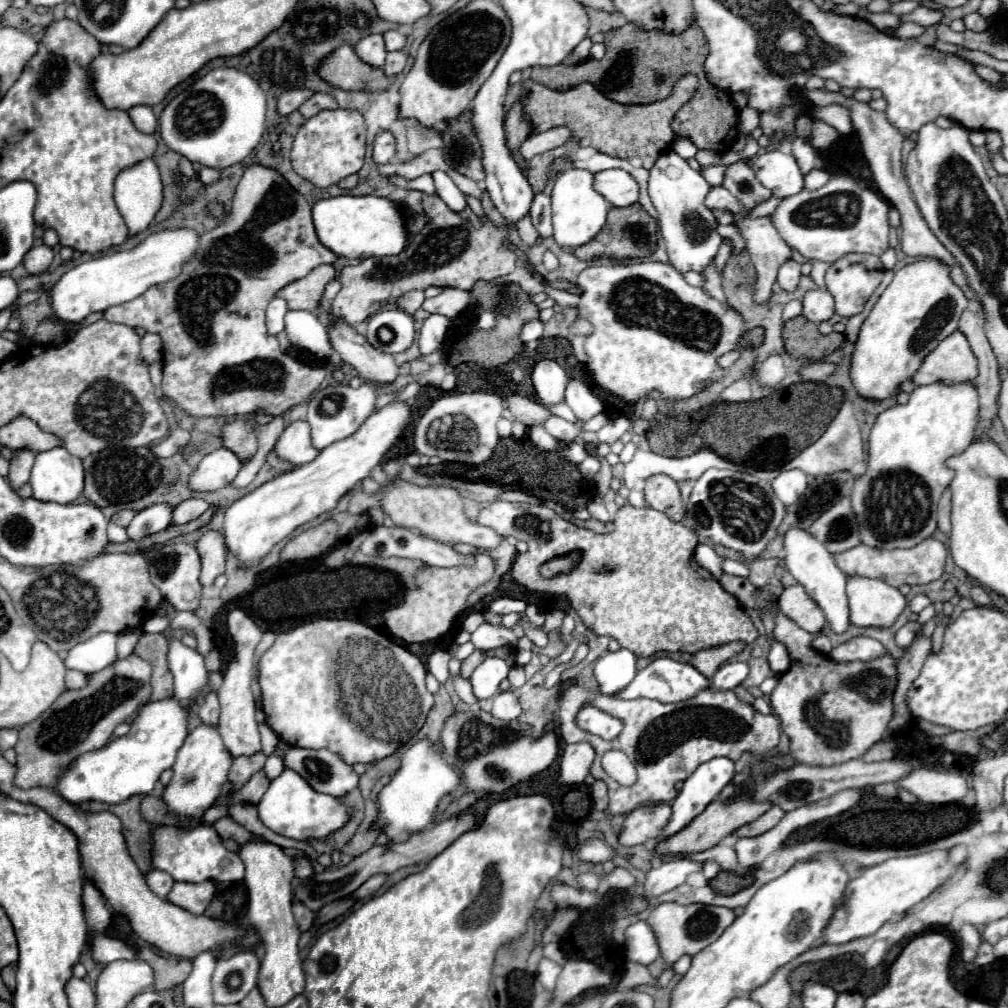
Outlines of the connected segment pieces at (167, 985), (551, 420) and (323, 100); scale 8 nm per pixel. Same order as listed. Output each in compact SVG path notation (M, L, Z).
M141 948L139 958L145 960L155 970L155 988L171 990L177 984L183 984L191 972L191 960L163 958L153 948Z
M553 414L543 422L543 428L549 434L553 434L557 440L561 440L561 442L573 442L575 436L579 434L579 430L575 428L575 424L567 422L567 420L559 418L559 416L553 416Z
M317 92L317 94L313 94L307 102L301 104L299 112L301 112L305 118L311 118L311 116L319 114L321 110L337 110L337 108L339 108L337 102L335 102L329 94L325 94L325 92Z

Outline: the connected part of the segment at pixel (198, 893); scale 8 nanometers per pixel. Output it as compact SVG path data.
M205 880L199 884L175 882L167 900L191 914L203 914L213 898L213 892L215 892L215 884L211 880Z

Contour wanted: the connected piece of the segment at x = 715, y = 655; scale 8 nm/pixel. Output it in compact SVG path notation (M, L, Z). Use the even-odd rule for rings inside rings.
M731 642L731 644L721 644L721 646L713 646L713 648L705 648L699 650L695 654L685 654L685 652L677 652L673 654L677 660L681 662L689 662L691 666L695 666L699 672L703 672L707 678L711 678L717 668L721 664L725 664L729 658L733 658L735 654L739 654L747 644L743 642Z

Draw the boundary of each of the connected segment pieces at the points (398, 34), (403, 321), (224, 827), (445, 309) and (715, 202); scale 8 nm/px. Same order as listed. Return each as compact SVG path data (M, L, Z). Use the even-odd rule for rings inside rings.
M389 30L383 34L385 38L385 48L391 52L391 50L401 50L405 46L405 40L407 36L403 34L403 30Z
M381 310L381 312L375 312L371 318L369 318L369 328L367 328L367 334L365 338L381 352L389 352L389 354L397 354L397 352L403 352L411 346L411 342L415 340L415 322L413 318L403 312L403 310ZM379 328L389 328L393 332L393 340L391 342L383 342L379 338Z
M221 816L221 818L215 820L211 826L217 830L219 836L223 836L223 838L235 838L239 844L247 844L247 842L251 842L251 840L263 840L263 842L265 842L263 836L253 836L253 834L251 834L249 830L245 830L241 824L233 822L229 816Z
M445 288L439 296L425 298L421 308L429 314L441 314L441 316L447 316L447 318L453 320L469 304L471 304L471 294L469 292L455 290L455 288Z
M723 186L713 188L709 192L705 204L711 210L729 210L731 214L739 214L743 210L743 204L739 204L739 200L735 200L735 196L731 192L727 192L727 188L723 188Z

